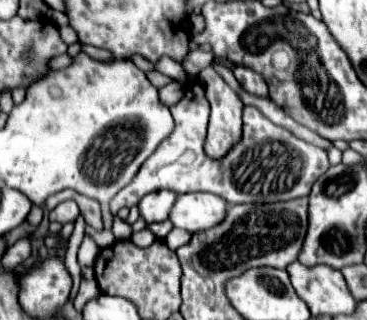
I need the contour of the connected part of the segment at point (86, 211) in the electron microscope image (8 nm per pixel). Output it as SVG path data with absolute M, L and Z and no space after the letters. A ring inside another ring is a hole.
M65 189L65 191L59 191L57 195L49 197L49 199L47 199L47 209L53 209L57 203L67 201L67 199L73 199L73 201L79 205L85 221L87 221L91 227L103 229L103 225L99 225L99 219L101 219L101 203L97 203L97 199L89 199L89 197L73 191L73 189Z

